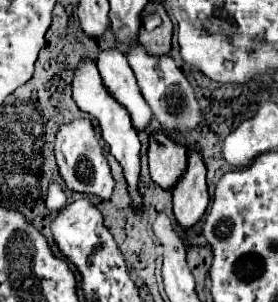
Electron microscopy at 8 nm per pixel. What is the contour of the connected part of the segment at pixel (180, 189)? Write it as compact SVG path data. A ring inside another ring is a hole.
M189 153L187 173L173 187L173 213L177 225L187 233L203 217L209 205L209 193L205 183L205 165L197 153Z

